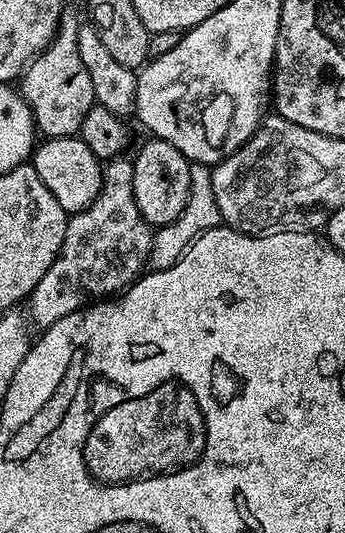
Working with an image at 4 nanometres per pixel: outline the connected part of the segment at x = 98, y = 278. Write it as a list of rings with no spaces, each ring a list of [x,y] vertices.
[[[127,157],[106,160],[97,197],[85,210],[68,218],[65,241],[53,265],[49,265],[49,273],[37,281],[30,293],[30,322],[42,329],[61,321],[61,317],[69,317],[69,313],[126,291],[144,274],[152,242],[153,228],[141,217],[133,197],[132,160]]]

